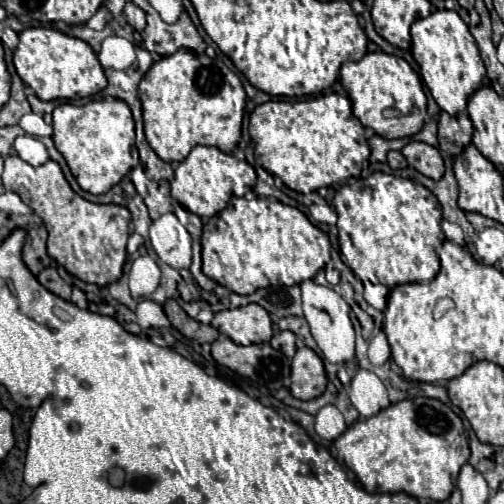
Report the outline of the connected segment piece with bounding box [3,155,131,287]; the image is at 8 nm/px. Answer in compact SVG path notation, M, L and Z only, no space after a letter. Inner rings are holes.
M17 155L5 159L3 187L17 193L25 205L29 205L45 223L49 231L47 253L49 257L65 267L71 275L81 281L95 283L99 287L117 281L123 273L123 263L127 257L127 237L131 213L121 205L97 205L81 199L63 177L61 167L55 161L31 167ZM113 243L113 247L111 247Z

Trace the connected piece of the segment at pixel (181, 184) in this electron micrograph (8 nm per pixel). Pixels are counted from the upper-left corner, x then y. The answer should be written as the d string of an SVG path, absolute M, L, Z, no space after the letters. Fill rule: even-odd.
M193 147L189 157L183 159L174 171L170 182L170 194L185 209L199 217L213 217L227 207L231 197L244 197L253 190L256 182L254 168L245 160L237 159L231 153L223 153L217 147Z

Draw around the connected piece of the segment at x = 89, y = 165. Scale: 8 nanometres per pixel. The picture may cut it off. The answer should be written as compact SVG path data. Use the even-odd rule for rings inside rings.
M121 99L89 101L85 105L57 105L53 111L53 141L57 151L65 157L79 187L93 195L107 193L139 163L133 115L129 105Z

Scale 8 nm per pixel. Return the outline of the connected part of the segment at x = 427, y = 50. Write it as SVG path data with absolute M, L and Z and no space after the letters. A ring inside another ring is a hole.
M437 9L429 17L415 21L411 27L411 51L437 105L453 117L463 113L473 93L481 89L485 81L485 65L463 19L455 11Z

